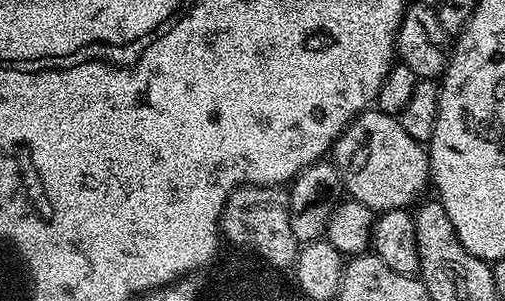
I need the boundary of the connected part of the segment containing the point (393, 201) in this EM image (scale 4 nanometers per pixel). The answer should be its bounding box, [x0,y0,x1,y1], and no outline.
[330,108,430,212]

